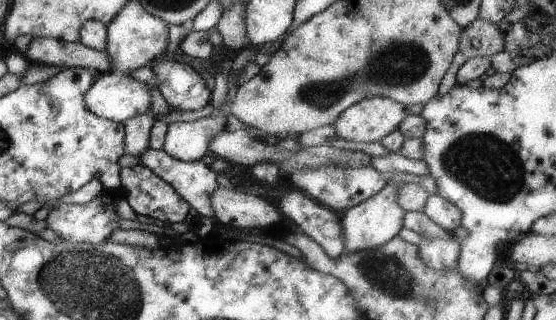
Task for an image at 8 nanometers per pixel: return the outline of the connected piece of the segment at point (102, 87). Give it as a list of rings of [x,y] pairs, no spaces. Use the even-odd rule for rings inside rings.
[[[96,74],[84,92],[83,102],[91,114],[118,123],[150,111],[148,86],[131,76]]]

